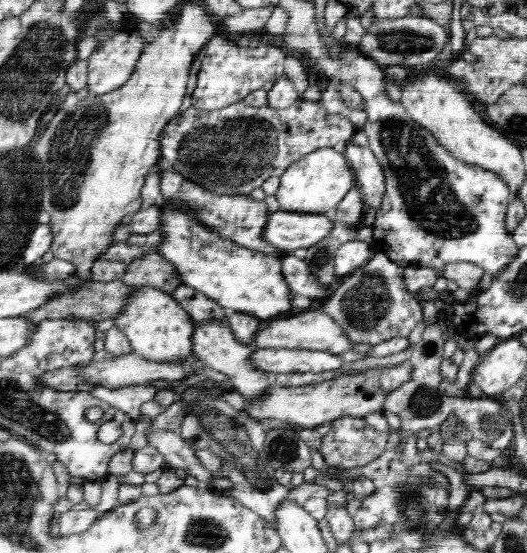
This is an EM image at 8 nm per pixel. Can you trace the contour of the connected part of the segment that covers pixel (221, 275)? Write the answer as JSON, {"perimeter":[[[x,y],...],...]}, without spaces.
{"perimeter":[[[163,201],[159,205],[159,214],[163,239],[157,249],[164,259],[175,265],[182,284],[205,294],[221,308],[253,316],[259,322],[289,316],[293,311],[292,292],[282,275],[280,256],[267,256],[223,239],[216,231],[194,219],[184,203],[168,205]]]}

